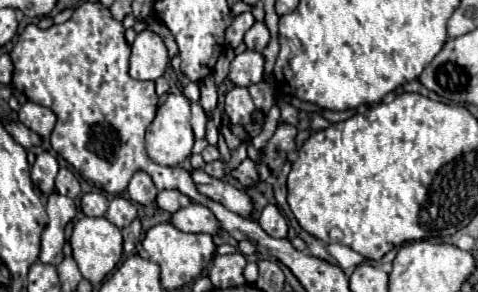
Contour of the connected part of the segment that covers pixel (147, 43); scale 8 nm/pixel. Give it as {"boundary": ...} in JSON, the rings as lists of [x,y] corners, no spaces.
{"boundary":[[[140,31],[132,43],[130,55],[130,77],[142,81],[156,81],[164,75],[166,65],[170,63],[164,41],[152,31]]]}

